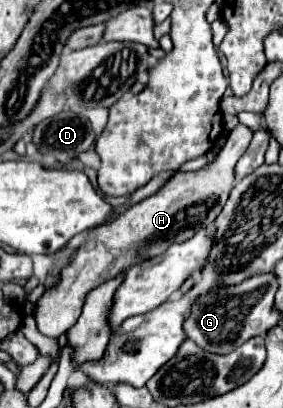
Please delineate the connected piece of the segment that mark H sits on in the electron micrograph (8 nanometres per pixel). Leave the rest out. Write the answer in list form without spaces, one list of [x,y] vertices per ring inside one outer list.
[[[239,123],[229,133],[219,157],[211,165],[199,171],[173,175],[155,195],[129,207],[113,221],[99,225],[77,249],[73,261],[61,271],[61,283],[53,289],[47,289],[45,295],[39,299],[35,313],[37,329],[47,337],[57,339],[61,333],[65,333],[69,327],[75,325],[85,295],[91,289],[95,289],[107,279],[113,279],[119,271],[129,269],[139,261],[165,253],[169,245],[193,237],[201,227],[213,225],[213,221],[217,219],[229,197],[229,191],[235,185],[233,167],[239,161],[239,157],[247,151],[251,137],[253,137],[253,129]]]

